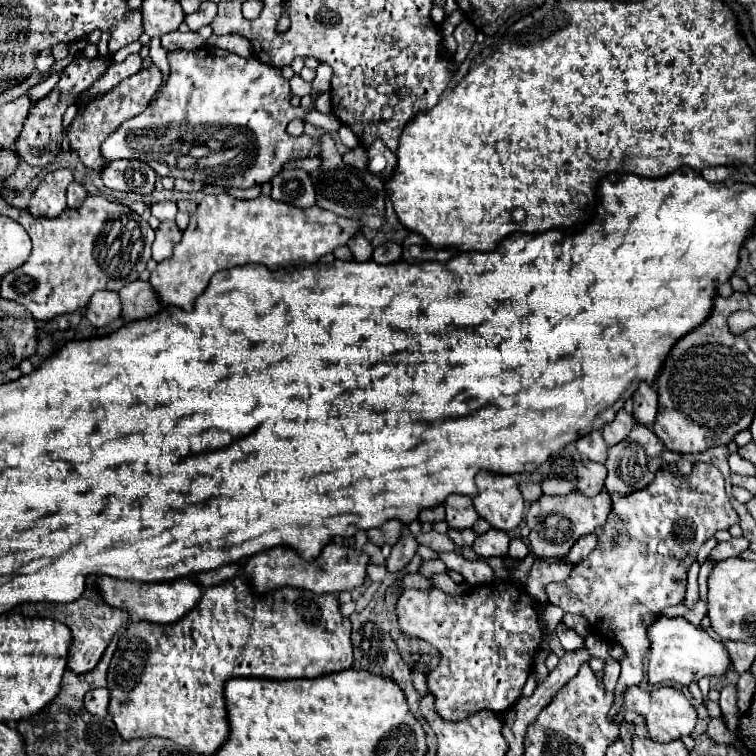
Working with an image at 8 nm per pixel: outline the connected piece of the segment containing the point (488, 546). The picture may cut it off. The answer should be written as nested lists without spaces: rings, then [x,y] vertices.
[[[490,528],[486,534],[478,536],[472,544],[472,550],[480,556],[480,558],[490,558],[490,556],[500,556],[504,558],[508,554],[508,534],[496,528]]]

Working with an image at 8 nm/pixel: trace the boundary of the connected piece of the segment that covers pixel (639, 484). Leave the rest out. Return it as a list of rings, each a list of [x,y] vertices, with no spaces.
[[[636,422],[626,440],[608,448],[608,458],[606,458],[606,468],[608,468],[606,488],[608,488],[608,492],[626,494],[626,492],[648,486],[654,480],[654,474],[662,466],[662,456],[660,456],[662,450],[664,450],[664,444],[658,440],[658,436],[654,436],[654,432],[650,428]]]

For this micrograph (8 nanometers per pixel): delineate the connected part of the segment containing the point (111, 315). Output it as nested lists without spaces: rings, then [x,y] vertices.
[[[102,290],[96,292],[86,308],[86,318],[92,322],[92,326],[100,328],[110,324],[114,318],[118,318],[122,306],[120,306],[120,298],[116,292],[110,290]]]

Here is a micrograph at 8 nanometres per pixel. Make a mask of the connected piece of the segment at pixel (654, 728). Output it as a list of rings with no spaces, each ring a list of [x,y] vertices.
[[[658,688],[650,692],[648,736],[658,742],[670,742],[688,736],[696,724],[696,710],[676,688]]]

